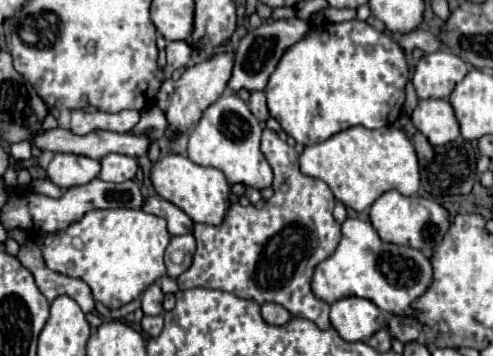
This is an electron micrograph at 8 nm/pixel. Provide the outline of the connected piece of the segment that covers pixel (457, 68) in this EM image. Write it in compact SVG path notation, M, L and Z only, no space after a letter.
M437 50L425 54L411 78L419 98L449 98L453 88L467 76L469 66L459 56Z

